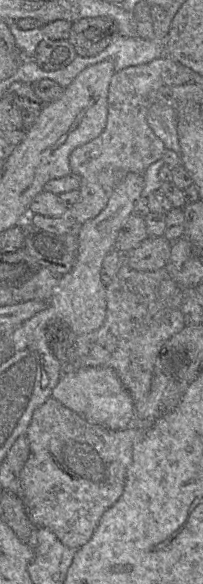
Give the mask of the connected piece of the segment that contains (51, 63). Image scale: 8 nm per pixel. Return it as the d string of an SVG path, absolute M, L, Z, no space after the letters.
M44 38L36 47L34 60L45 71L55 71L69 65L77 56L68 40Z

